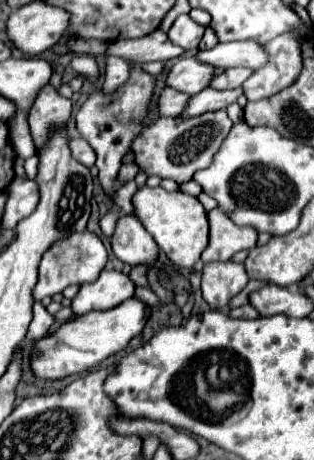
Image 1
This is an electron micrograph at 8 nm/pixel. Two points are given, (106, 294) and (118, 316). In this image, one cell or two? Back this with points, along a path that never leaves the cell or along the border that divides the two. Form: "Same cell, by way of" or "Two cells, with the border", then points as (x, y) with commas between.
Two cells, with the border (75, 316), (81, 316), (91, 311), (112, 309), (133, 296)

